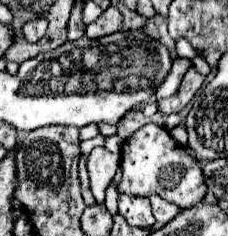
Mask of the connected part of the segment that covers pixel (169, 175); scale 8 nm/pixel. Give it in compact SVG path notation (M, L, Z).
M145 125L137 129L121 145L121 181L117 183L117 193L127 193L133 197L159 195L165 201L187 209L203 201L207 187L203 181L203 171L197 161L187 153L185 147L177 145L167 129L159 125Z

